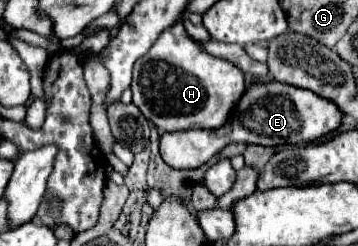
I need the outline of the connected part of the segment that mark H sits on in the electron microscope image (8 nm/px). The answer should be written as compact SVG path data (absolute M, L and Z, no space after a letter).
M182 22L166 28L154 46L134 64L132 102L160 130L182 132L192 128L214 130L226 124L234 104L246 92L244 74L230 62L210 56L188 36Z

